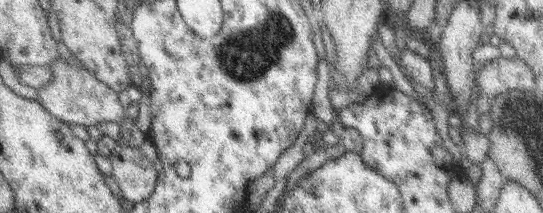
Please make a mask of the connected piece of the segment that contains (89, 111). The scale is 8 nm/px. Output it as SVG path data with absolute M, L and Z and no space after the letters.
M57 55L48 67L50 81L38 89L37 103L52 118L68 125L82 125L84 128L105 122L119 124L126 119L126 113L118 102L117 94L95 79L75 60L64 60Z

